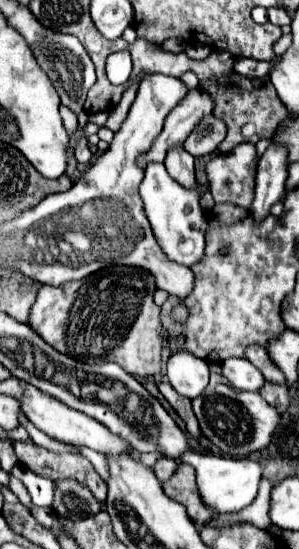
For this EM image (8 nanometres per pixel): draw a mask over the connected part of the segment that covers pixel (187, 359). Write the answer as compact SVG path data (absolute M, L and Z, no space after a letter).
M177 352L167 362L169 384L187 398L197 398L209 384L209 364L187 352Z

